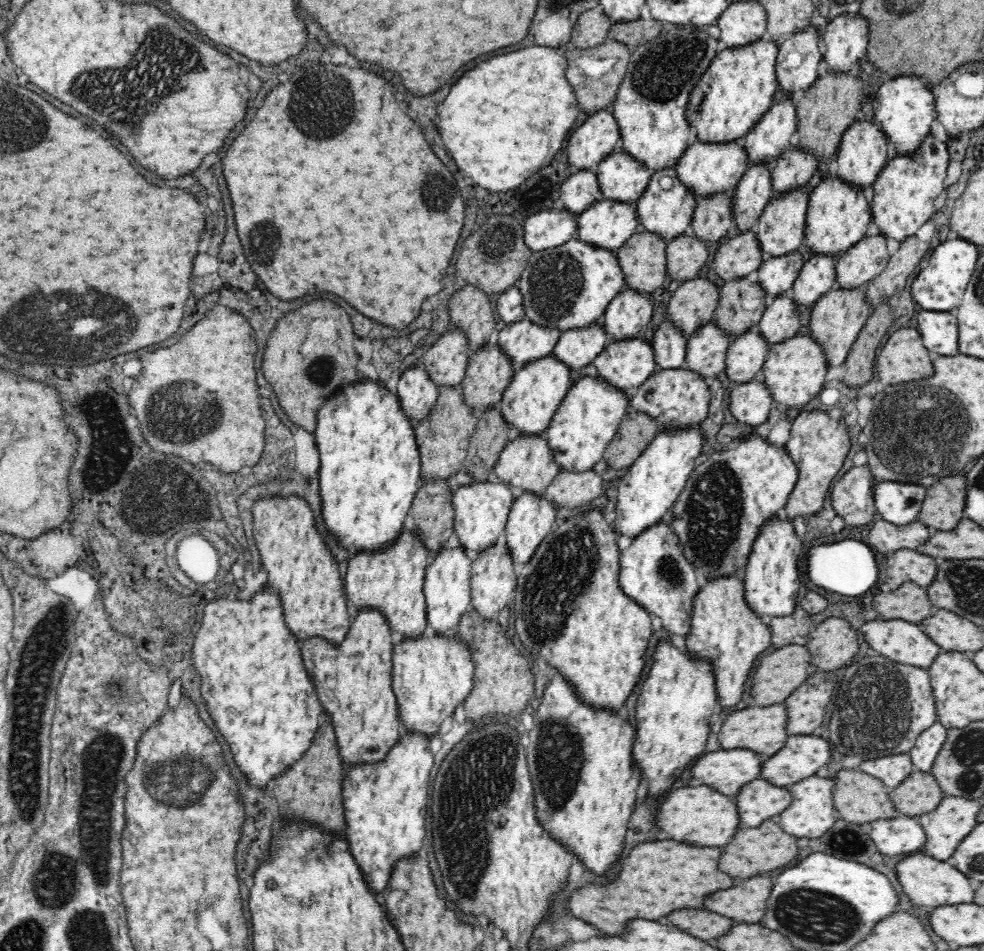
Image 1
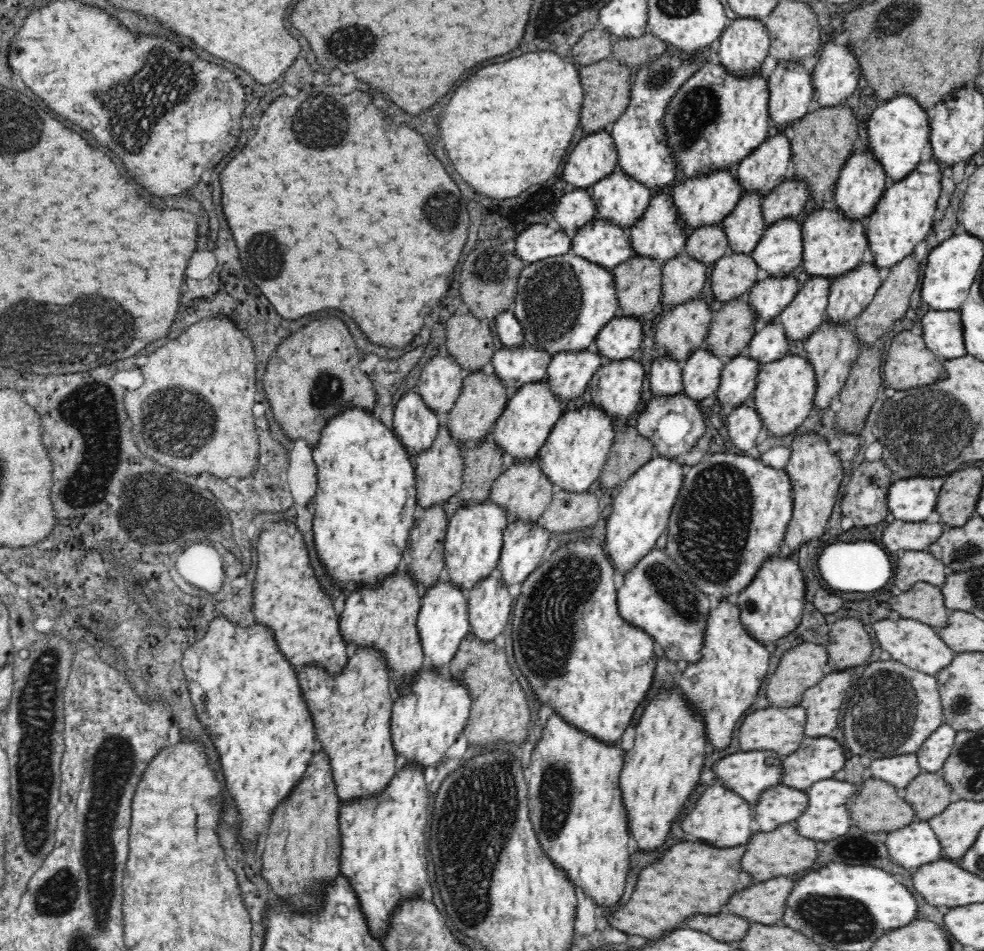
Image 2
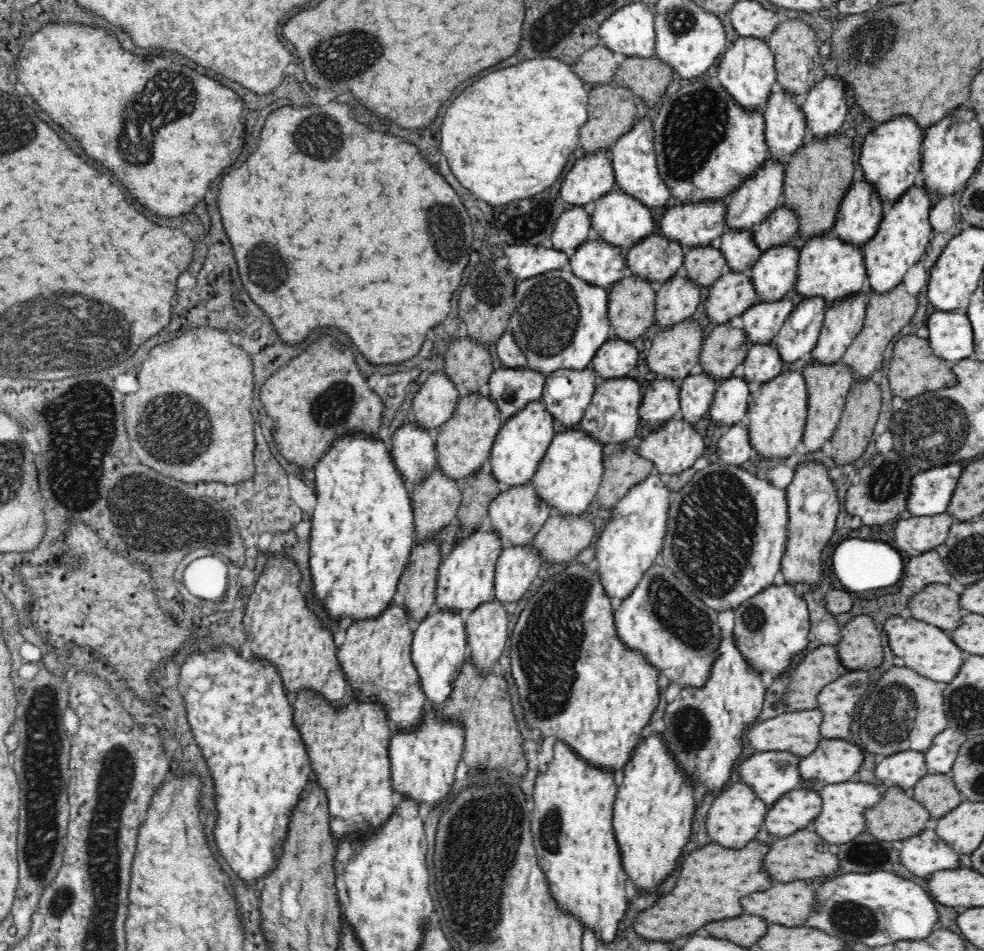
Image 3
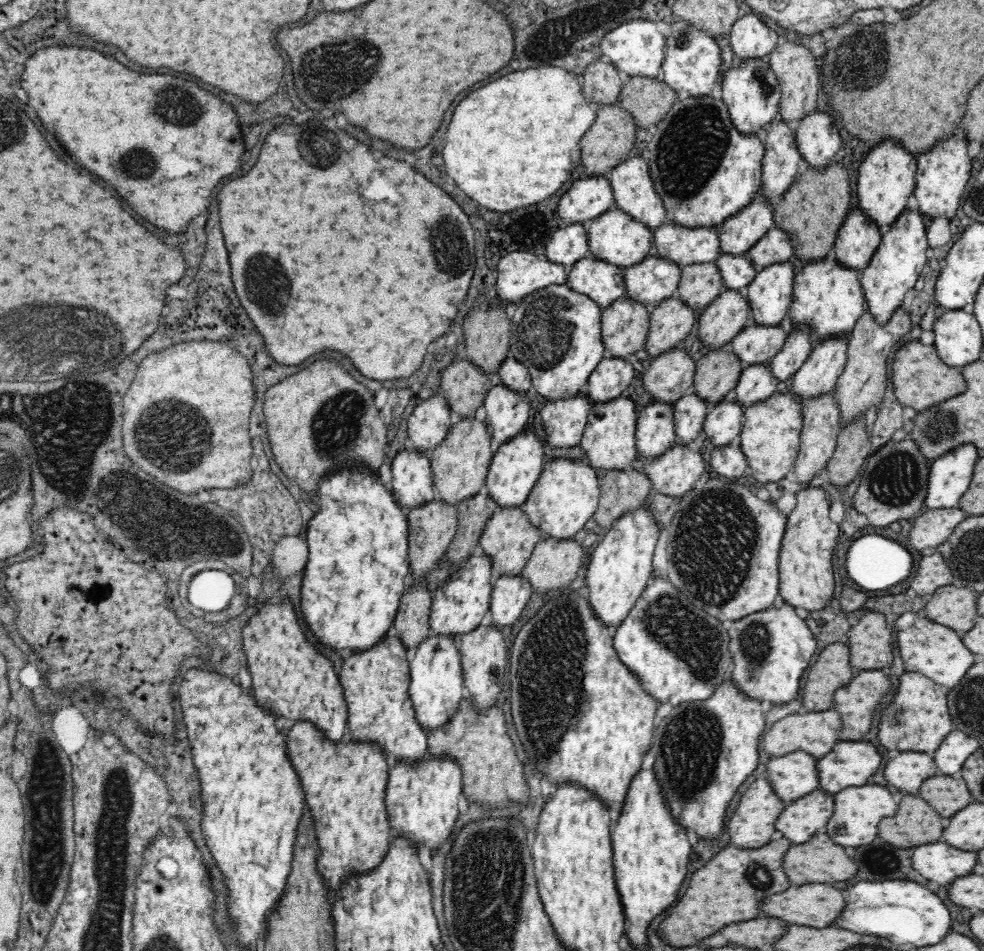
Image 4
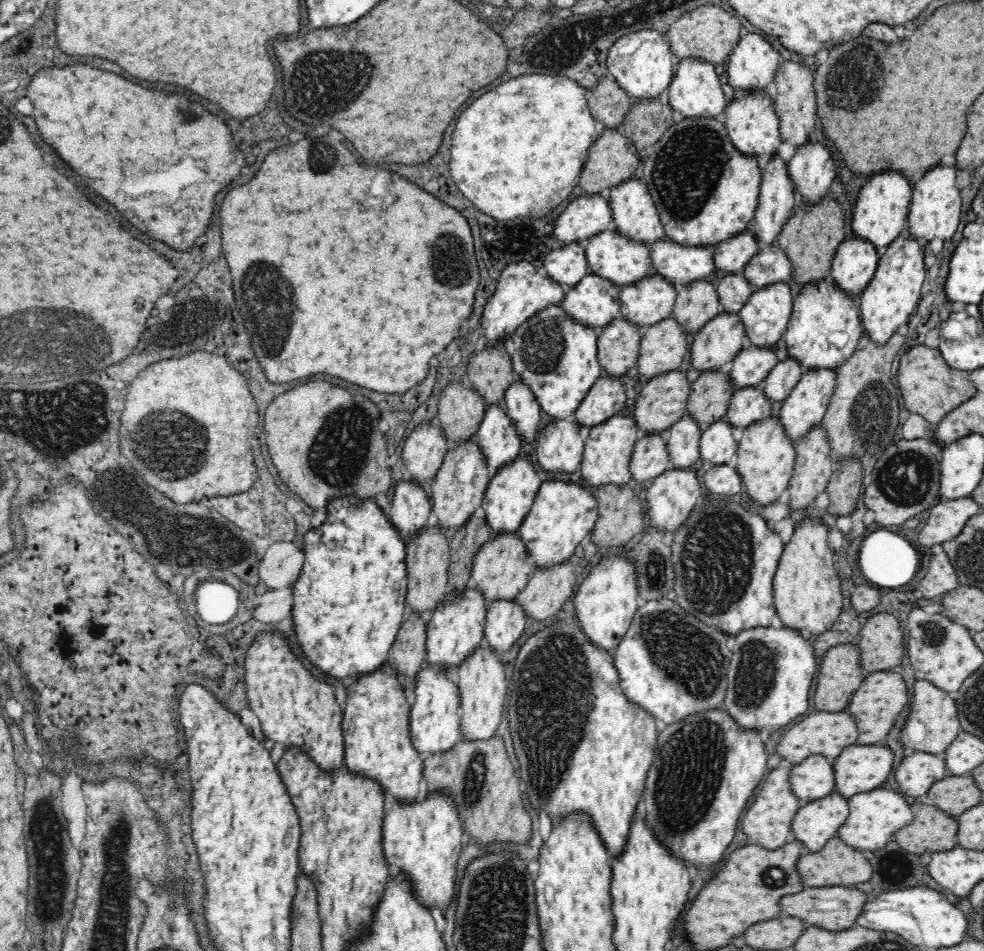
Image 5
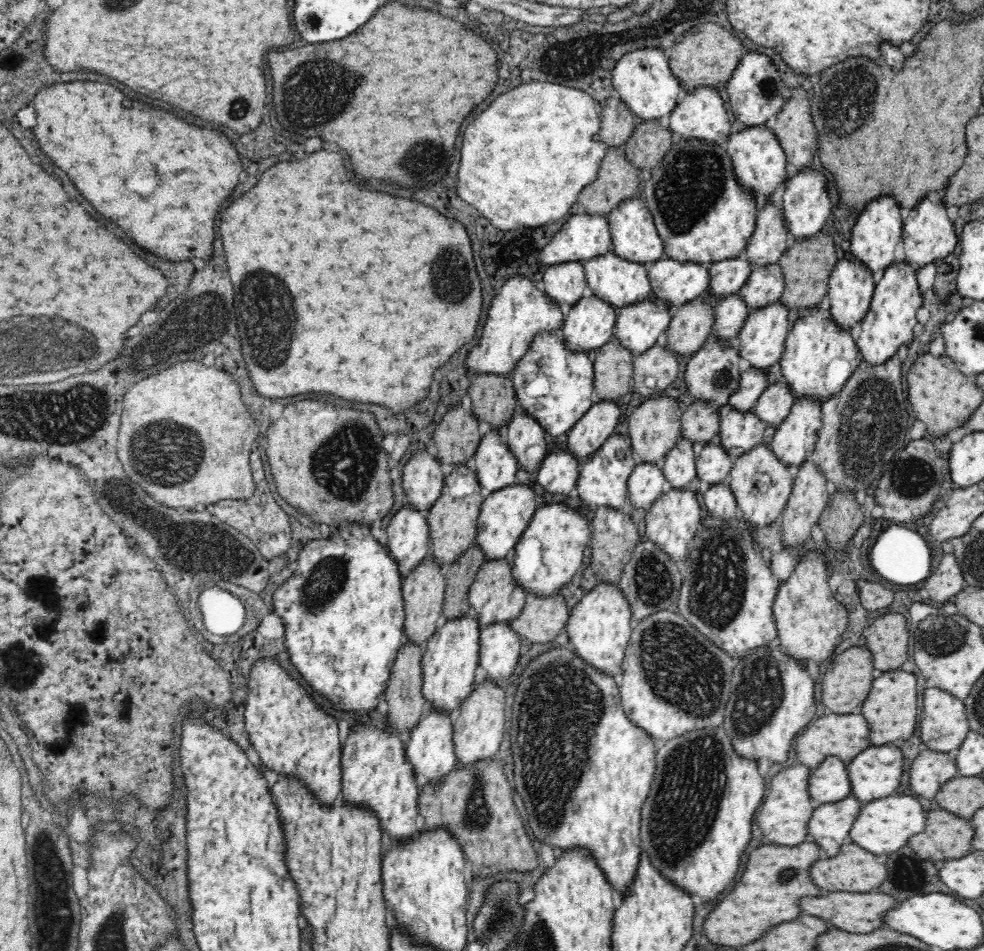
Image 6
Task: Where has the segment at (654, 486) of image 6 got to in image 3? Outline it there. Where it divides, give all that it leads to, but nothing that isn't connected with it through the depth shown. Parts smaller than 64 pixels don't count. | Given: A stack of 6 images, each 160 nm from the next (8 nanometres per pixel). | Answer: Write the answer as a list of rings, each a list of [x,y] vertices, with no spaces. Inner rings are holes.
[[[656,379],[644,394],[638,414],[650,434],[658,432],[669,420],[679,416],[679,387],[674,382]]]

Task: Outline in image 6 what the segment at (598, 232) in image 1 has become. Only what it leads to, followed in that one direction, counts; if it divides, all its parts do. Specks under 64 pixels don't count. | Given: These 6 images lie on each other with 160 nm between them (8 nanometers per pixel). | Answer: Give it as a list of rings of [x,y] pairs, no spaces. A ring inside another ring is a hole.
[[[591,293],[582,297],[573,306],[560,331],[564,347],[572,353],[594,356],[594,352],[613,337],[617,313],[600,297]]]

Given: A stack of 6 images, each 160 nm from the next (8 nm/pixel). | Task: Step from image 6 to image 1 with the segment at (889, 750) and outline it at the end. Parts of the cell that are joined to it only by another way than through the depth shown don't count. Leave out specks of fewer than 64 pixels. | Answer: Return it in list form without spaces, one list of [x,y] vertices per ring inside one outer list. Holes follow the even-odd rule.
[[[790,736],[788,742],[776,754],[764,758],[761,776],[770,784],[786,787],[805,778],[816,775],[819,768],[831,762],[831,744],[824,738],[816,736]]]

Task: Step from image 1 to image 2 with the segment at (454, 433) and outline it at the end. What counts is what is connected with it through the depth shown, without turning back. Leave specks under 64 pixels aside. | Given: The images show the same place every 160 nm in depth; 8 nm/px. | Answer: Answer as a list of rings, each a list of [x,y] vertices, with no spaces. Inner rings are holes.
[[[441,421],[441,425],[440,434],[434,440],[432,446],[413,459],[415,467],[414,478],[416,479],[416,501],[419,511],[442,507],[452,496],[458,496],[462,488],[464,472],[463,451],[451,438],[451,434],[445,430],[443,421]]]

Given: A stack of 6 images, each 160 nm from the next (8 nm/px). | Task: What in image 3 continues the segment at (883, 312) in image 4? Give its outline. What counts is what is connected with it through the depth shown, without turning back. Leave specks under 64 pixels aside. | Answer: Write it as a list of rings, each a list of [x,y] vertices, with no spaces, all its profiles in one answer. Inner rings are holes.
[[[923,187],[909,188],[883,216],[879,231],[863,246],[862,256],[867,274],[867,286],[876,295],[889,293],[902,283],[908,268],[920,262],[920,258],[929,250],[932,227],[929,223],[930,198]]]

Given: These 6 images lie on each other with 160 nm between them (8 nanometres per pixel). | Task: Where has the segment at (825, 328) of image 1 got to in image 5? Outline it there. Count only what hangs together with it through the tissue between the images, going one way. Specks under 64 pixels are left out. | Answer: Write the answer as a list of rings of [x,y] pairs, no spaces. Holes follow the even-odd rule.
[[[820,425],[814,428],[810,434],[806,434],[804,440],[800,440],[798,444],[794,445],[795,467],[794,474],[789,482],[788,489],[788,503],[790,512],[794,511],[808,511],[811,505],[817,498],[821,498],[824,489],[827,487],[828,481],[831,479],[834,471],[834,464],[832,457],[830,457],[830,445],[826,441],[826,432]]]

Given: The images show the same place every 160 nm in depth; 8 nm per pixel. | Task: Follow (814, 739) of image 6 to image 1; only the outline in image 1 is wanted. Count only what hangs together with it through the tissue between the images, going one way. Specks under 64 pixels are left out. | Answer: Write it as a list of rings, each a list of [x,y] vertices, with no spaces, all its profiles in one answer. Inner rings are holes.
[[[768,706],[768,708],[745,708],[744,710],[733,711],[724,721],[719,733],[719,741],[722,748],[735,749],[745,748],[753,750],[760,754],[763,758],[771,757],[776,754],[786,744],[786,706]]]

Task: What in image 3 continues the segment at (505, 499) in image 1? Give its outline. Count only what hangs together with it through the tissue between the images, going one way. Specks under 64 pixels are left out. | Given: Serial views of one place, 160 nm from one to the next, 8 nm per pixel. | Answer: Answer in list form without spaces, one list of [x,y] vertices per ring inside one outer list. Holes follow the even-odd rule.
[[[487,527],[468,536],[458,536],[456,546],[440,563],[435,592],[438,610],[460,613],[465,617],[487,603],[493,596],[496,563],[501,551],[500,537]]]

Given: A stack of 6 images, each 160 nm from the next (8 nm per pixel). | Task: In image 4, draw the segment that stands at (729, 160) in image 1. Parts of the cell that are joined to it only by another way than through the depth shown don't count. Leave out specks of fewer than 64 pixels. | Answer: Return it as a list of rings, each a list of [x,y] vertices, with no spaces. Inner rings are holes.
[[[676,223],[661,224],[652,230],[653,253],[676,265],[714,263],[720,255],[716,228],[688,229]]]

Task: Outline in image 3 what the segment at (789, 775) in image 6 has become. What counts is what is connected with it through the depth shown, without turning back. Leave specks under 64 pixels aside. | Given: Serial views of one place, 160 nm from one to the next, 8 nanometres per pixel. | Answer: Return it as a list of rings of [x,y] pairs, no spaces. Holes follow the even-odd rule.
[[[744,782],[732,784],[724,792],[709,800],[710,809],[708,813],[708,834],[726,848],[746,848],[750,842],[756,839],[756,834],[764,828],[765,816],[771,806],[766,804],[756,793]]]

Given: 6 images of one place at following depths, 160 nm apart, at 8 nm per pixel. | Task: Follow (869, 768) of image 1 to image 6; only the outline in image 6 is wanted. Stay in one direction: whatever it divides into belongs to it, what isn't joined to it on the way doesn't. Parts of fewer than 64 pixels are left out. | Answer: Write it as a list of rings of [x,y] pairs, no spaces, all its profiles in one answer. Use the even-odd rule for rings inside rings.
[[[924,748],[910,766],[910,786],[916,796],[935,798],[939,788],[950,779],[960,776],[953,752],[938,752]]]

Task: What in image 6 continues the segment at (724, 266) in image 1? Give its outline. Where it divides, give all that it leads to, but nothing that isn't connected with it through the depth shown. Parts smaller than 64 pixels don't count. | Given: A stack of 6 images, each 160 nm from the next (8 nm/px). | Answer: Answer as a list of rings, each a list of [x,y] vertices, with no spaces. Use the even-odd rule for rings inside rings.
[[[712,333],[706,344],[696,354],[693,354],[687,363],[684,381],[686,382],[687,392],[690,392],[690,397],[692,397],[692,404],[694,402],[705,402],[705,404],[715,406],[718,412],[724,406],[728,406],[730,398],[740,388],[744,367],[738,351],[732,347],[732,344],[722,345]]]

